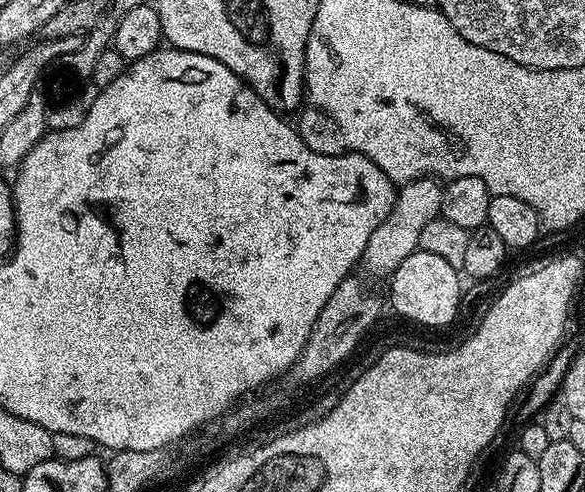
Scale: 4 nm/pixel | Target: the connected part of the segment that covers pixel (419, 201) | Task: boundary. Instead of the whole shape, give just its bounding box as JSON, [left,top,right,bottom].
[361,176,443,279]

